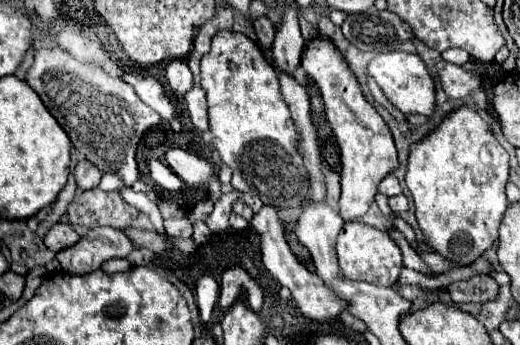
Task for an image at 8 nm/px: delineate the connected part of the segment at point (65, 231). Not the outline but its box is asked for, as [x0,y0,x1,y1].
[44,223,80,253]

